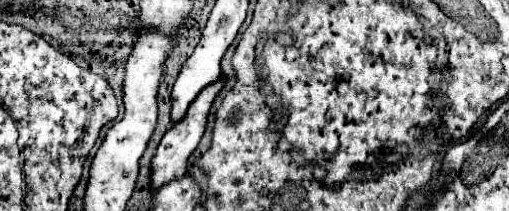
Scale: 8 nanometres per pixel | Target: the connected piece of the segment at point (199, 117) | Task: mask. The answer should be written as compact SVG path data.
M217 81L215 85L209 85L209 87L207 87L201 95L197 95L197 99L191 103L187 115L163 135L163 139L161 139L161 143L159 143L159 147L157 147L157 153L155 153L155 157L153 157L153 165L151 165L151 189L153 189L153 193L157 193L157 189L161 189L161 185L167 185L169 181L175 181L175 179L185 177L187 157L195 151L195 147L199 145L199 141L201 141L201 137L203 137L209 107L211 107L213 99L217 97L217 93L221 91L221 87L223 87L223 81Z

